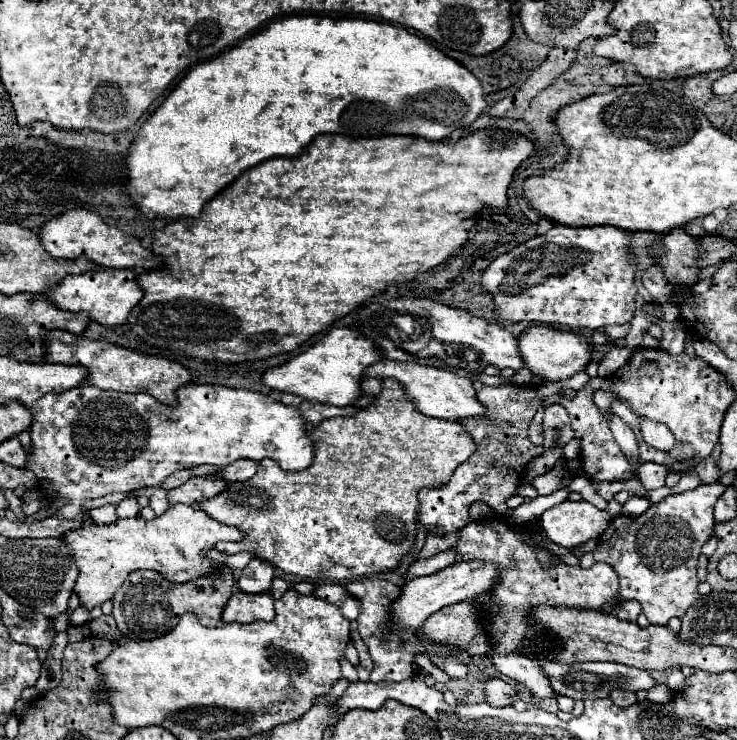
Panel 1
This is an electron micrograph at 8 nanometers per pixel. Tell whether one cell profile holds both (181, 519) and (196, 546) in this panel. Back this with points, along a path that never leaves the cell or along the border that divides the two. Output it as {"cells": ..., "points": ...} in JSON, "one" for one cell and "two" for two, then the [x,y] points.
{"cells":"one","points":[[183,535]]}

